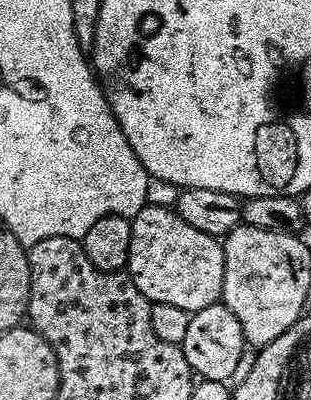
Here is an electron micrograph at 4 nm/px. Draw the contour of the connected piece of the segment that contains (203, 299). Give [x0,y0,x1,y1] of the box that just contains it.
[126,206,225,314]

